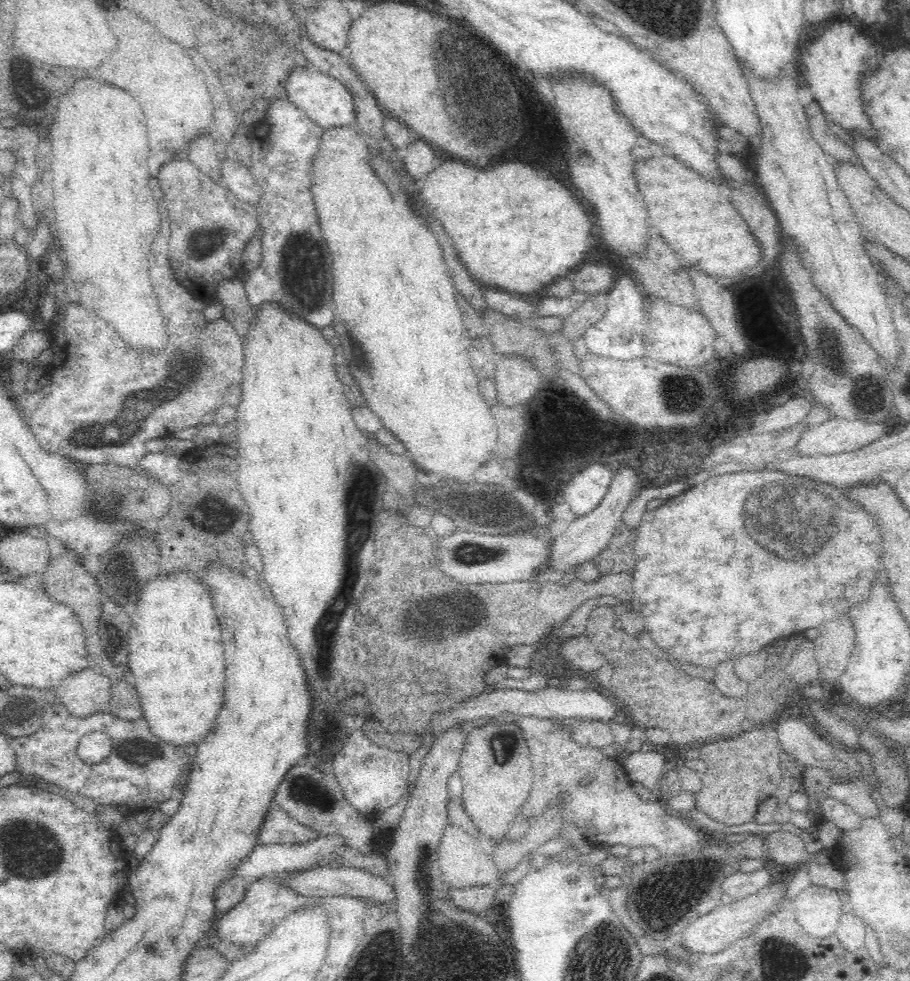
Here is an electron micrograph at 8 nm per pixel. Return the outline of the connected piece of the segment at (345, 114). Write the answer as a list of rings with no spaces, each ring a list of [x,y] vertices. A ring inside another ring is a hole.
[[[311,67],[294,68],[287,78],[286,92],[288,100],[303,110],[314,123],[322,126],[322,129],[353,126],[356,123],[352,95],[336,78],[317,72]]]

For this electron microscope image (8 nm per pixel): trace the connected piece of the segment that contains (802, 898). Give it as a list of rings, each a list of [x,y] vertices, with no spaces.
[[[810,885],[803,889],[794,900],[798,924],[812,936],[826,938],[833,934],[842,916],[842,902],[836,889],[828,890],[822,886]]]

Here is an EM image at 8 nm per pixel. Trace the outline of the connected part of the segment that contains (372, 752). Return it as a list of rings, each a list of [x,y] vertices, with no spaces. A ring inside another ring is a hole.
[[[356,730],[346,740],[341,754],[333,761],[333,773],[344,791],[346,800],[359,812],[372,821],[387,808],[400,802],[407,792],[410,774],[409,756],[404,752],[392,752],[387,747],[378,746],[368,739],[364,732]]]

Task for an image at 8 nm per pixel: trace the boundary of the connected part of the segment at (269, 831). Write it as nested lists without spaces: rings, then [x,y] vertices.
[[[270,806],[260,825],[257,842],[263,845],[305,843],[320,835],[314,828],[294,820],[282,808]]]

